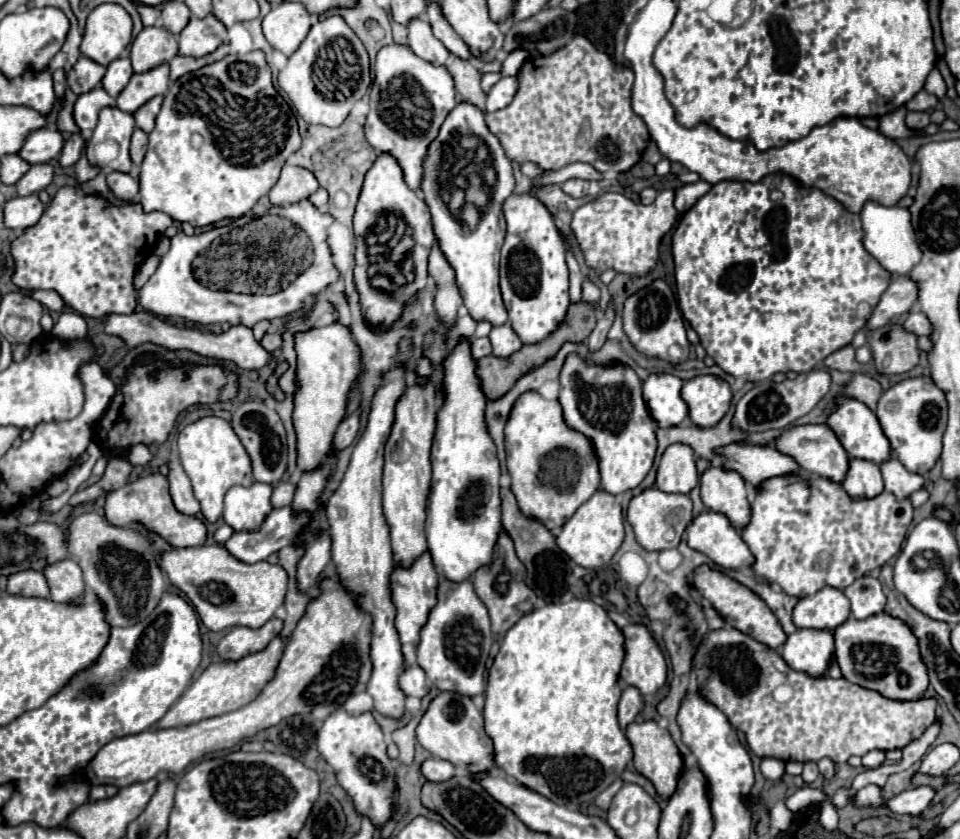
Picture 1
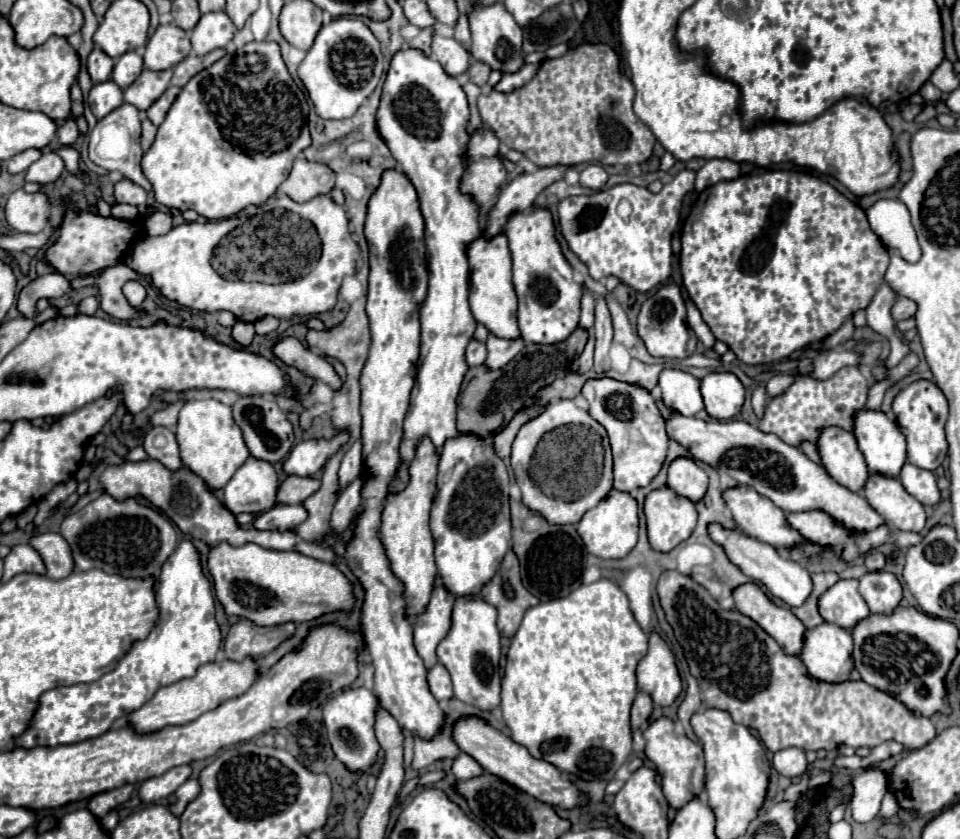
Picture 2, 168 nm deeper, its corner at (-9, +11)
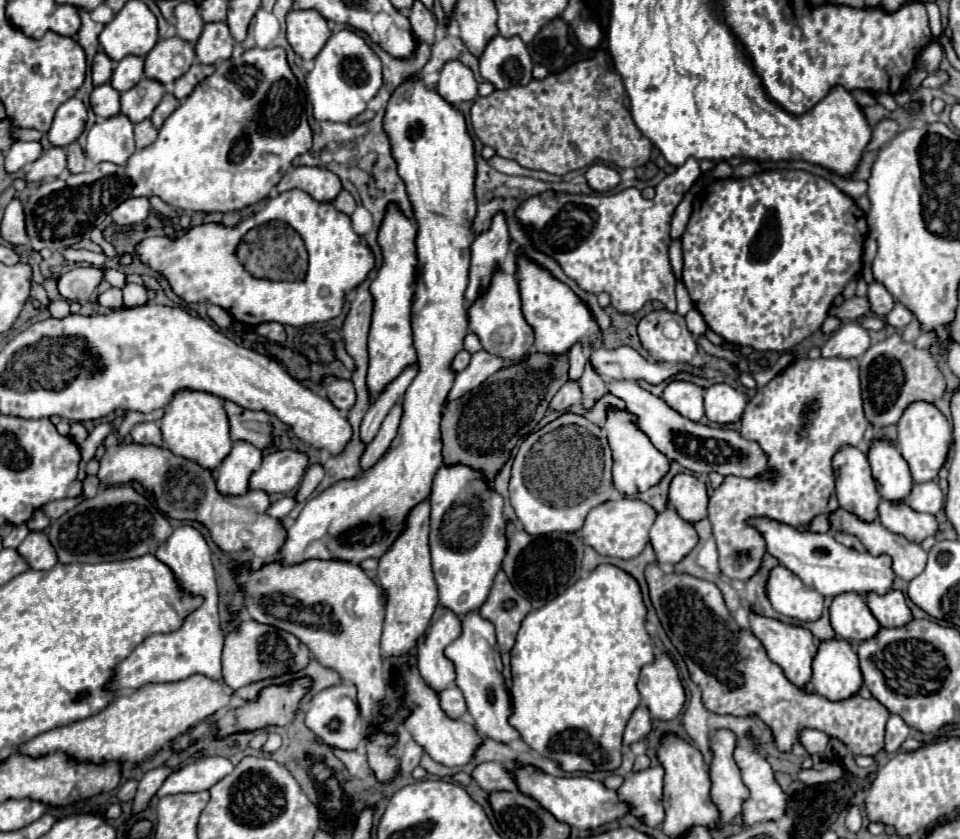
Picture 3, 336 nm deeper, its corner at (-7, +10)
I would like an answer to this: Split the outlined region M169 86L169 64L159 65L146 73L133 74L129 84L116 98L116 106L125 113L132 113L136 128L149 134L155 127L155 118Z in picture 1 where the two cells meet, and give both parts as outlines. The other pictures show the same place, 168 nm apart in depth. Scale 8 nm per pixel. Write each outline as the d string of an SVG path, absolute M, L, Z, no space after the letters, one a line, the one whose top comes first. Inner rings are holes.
M169 64L159 65L151 71L133 74L129 84L116 98L116 106L125 113L135 113L152 97L166 94L170 86Z
M162 95L152 97L151 100L147 101L145 105L133 113L136 128L142 129L148 134L152 129L154 129L155 118L157 118L157 114L161 109L161 104L163 104L163 100L164 96Z

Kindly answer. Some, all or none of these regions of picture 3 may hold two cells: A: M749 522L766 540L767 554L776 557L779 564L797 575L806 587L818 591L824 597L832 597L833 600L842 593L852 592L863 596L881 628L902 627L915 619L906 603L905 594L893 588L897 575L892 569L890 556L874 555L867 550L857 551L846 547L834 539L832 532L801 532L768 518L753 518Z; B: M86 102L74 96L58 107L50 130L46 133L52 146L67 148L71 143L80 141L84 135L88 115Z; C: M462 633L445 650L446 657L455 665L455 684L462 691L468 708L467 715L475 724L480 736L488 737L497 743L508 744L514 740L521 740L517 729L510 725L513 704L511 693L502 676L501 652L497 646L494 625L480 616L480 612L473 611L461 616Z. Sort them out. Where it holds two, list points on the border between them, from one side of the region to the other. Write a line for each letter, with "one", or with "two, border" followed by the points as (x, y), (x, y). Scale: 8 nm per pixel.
A: two, border (893, 589), (881, 594), (869, 592), (863, 596)
B: one
C: one

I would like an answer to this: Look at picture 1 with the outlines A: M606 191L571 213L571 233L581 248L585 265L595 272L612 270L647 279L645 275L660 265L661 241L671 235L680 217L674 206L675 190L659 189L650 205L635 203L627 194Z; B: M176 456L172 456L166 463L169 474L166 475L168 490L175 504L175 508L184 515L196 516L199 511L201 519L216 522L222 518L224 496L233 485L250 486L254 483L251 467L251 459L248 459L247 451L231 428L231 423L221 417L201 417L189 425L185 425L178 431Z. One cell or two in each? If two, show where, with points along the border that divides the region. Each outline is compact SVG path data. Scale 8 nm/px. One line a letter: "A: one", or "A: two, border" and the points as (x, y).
A: one
B: two, border (176, 455), (190, 480), (191, 490), (200, 510)

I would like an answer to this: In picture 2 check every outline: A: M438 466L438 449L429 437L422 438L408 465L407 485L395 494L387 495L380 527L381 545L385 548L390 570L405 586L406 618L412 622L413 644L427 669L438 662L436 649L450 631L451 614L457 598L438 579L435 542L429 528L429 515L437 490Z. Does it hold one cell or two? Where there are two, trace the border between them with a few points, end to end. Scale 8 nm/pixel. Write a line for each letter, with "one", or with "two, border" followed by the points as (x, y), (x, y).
A: two, border (437, 577), (434, 580), (434, 588), (431, 591), (427, 604), (411, 619)

